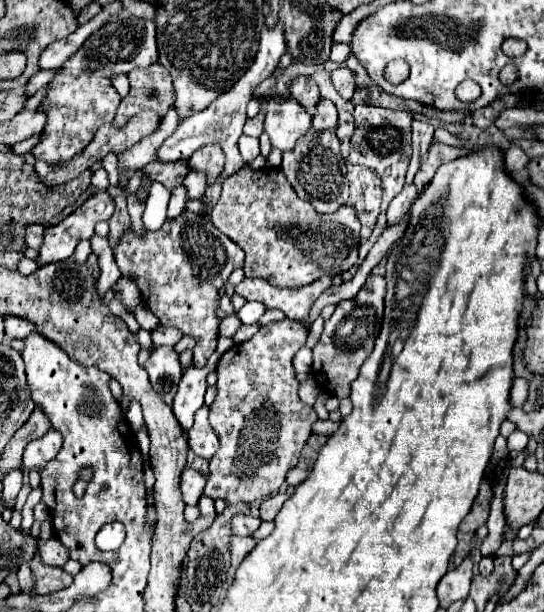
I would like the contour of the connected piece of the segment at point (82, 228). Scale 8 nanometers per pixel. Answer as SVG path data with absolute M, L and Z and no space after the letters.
M102 191L92 195L84 205L72 211L58 225L46 227L44 241L36 257L38 267L68 259L82 239L92 237L96 223L110 219L112 211L114 211L114 201L106 191Z

